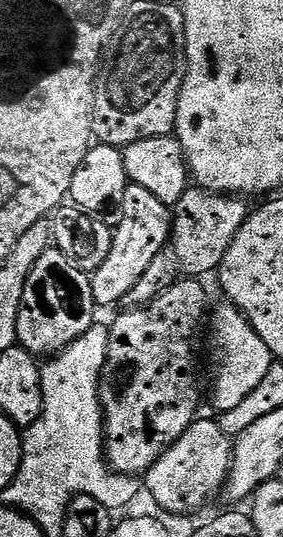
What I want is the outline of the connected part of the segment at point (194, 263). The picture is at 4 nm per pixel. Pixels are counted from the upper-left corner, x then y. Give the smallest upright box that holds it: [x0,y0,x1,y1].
[171,185,251,277]

